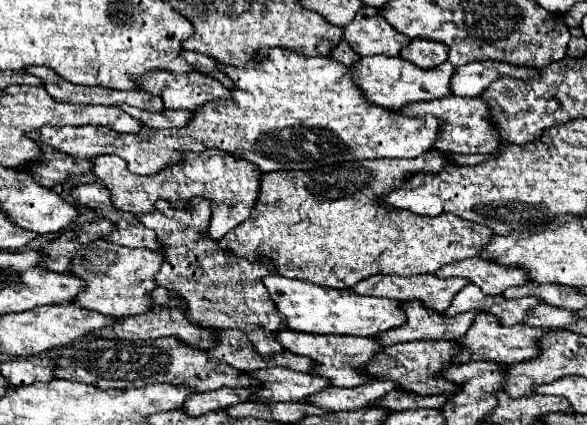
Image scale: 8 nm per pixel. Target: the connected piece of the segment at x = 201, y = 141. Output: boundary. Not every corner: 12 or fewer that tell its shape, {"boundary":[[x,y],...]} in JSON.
{"boundary":[[257,52],[185,128],[29,136],[155,174],[217,148],[261,172],[417,158],[435,116],[371,106],[349,68]]}

